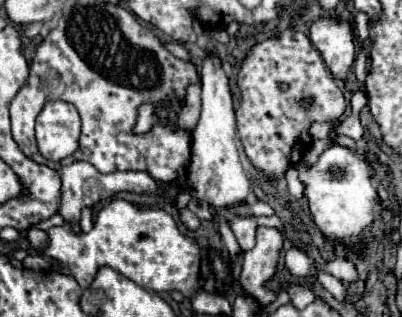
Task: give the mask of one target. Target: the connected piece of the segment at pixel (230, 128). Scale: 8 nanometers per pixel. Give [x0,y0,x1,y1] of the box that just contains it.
[189,54,251,206]

